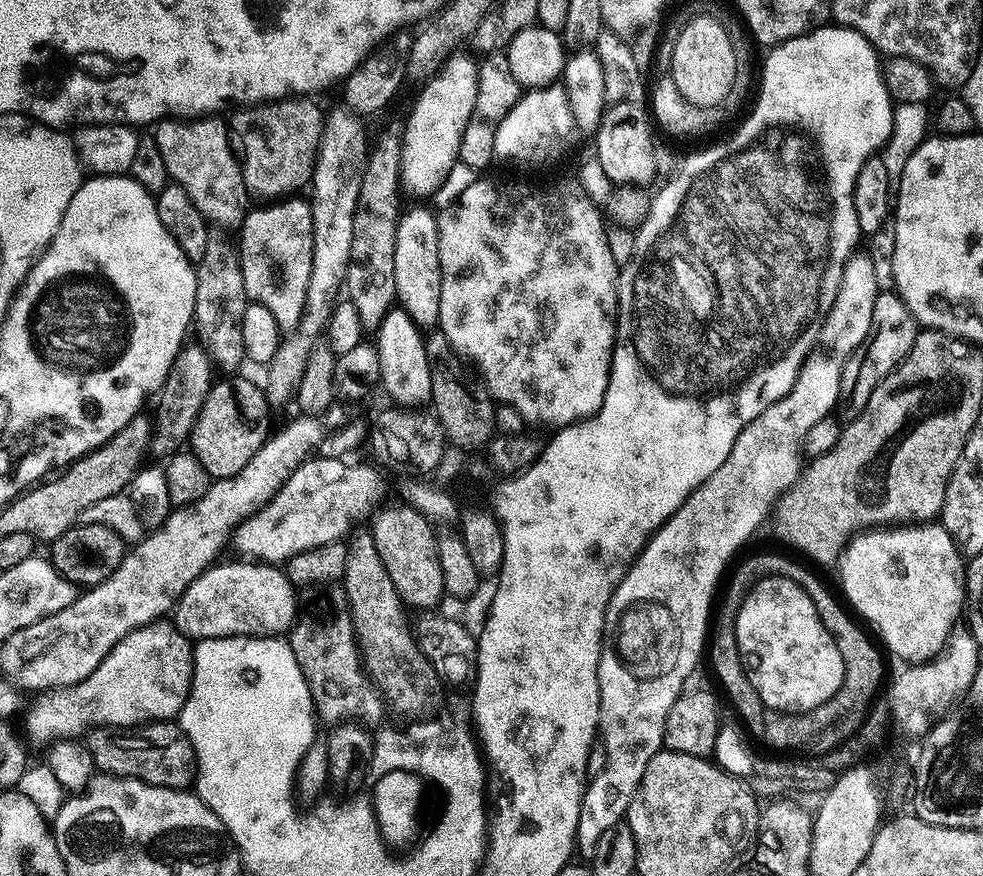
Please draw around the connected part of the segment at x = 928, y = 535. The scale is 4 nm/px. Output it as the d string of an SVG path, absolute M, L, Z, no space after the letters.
M913 522L907 526L879 526L861 531L843 548L839 568L843 599L857 617L865 616L876 627L875 635L882 644L884 639L885 649L888 647L900 660L908 660L904 662L909 665L925 663L943 653L966 604L966 560L943 524Z

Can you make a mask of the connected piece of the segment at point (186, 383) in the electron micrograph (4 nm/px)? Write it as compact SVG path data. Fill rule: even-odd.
M199 342L185 343L174 358L164 379L164 385L161 386L158 393L160 405L156 408L156 416L154 415L154 431L150 445L153 453L156 451L158 455L167 457L183 445L180 444L183 440L185 443L191 437L192 427L195 426L198 414L214 383L212 372L214 373L214 365L203 344Z

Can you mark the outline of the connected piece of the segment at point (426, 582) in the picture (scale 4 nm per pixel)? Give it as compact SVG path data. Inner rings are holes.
M411 506L403 507L384 509L381 507L371 517L372 541L378 550L378 558L382 558L382 566L386 566L386 574L390 574L390 582L394 582L401 601L409 609L412 607L416 608L415 610L432 610L437 607L435 604L446 596L442 570L439 568L439 559L436 556L437 535L432 532L433 525L430 520L419 509Z

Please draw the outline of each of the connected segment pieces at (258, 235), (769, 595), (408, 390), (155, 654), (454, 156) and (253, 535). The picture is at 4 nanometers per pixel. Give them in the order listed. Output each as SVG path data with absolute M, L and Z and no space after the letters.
M280 198L268 202L265 208L253 207L245 216L238 229L238 255L244 293L254 304L266 306L270 314L274 314L274 322L280 327L281 333L292 332L304 313L306 306L306 288L310 286L310 262L312 261L312 205L307 199Z
M760 576L740 601L735 622L740 657L765 709L803 714L835 701L844 681L842 654L801 584L785 576Z
M393 306L382 318L380 329L375 331L374 343L380 362L380 384L388 391L393 405L419 409L432 398L430 374L433 361L424 345L422 329L410 318L404 308Z
M153 622L126 634L109 653L102 658L93 673L84 681L68 687L58 687L37 695L36 701L24 716L22 732L36 744L51 745L53 742L80 738L97 726L107 726L121 730L132 730L149 722L168 722L179 717L192 684L193 645L187 636L168 628L163 622Z
M453 54L441 66L439 72L423 81L420 93L412 104L412 114L408 118L408 126L402 131L400 183L405 193L413 192L416 196L431 197L440 188L453 166L458 162L462 130L466 130L466 122L470 122L470 114L474 110L474 98L478 94L478 64L468 56Z
M319 455L304 461L289 474L267 504L260 506L252 516L246 517L237 525L230 537L231 546L236 547L244 555L241 557L276 566L292 556L297 556L299 552L305 552L308 548L343 541L353 531L352 523L362 519L364 515L367 517L377 507L376 502L384 496L384 480L375 472L377 471L375 467L372 469L366 464L348 463L350 462L345 462L343 459Z

